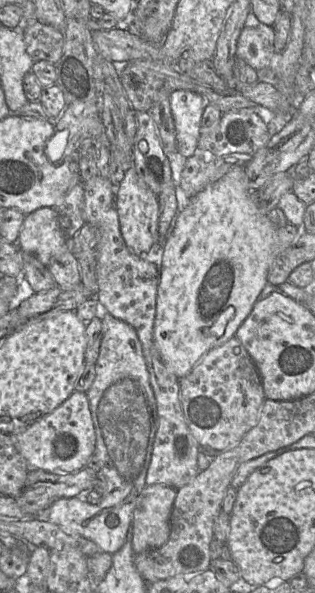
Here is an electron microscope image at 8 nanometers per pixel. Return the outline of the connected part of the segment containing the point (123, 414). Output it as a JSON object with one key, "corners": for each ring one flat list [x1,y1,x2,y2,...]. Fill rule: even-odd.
{"corners":[[102,310,97,317,102,320,102,340,95,362,95,379,86,393,96,433,94,455,100,460,101,471,97,474,103,483,103,495,97,505,89,504,83,497,55,499,49,506,48,522,57,525,68,534,79,534,93,541,103,552,114,554,126,542,137,499,147,486,145,480,158,428,158,415,142,344,136,330,130,324]]}

